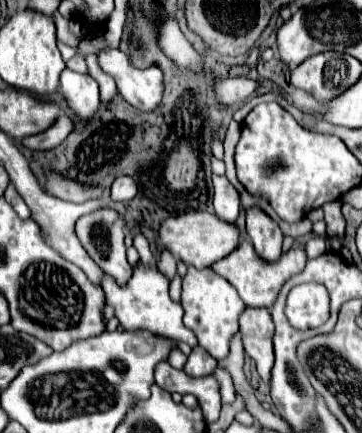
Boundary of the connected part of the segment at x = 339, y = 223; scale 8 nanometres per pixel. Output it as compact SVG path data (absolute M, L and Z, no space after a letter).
M331 201L323 205L325 223L327 223L327 237L343 237L345 233L345 219L341 215L341 203Z

